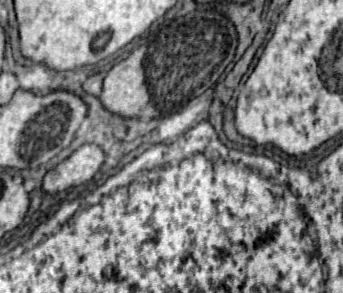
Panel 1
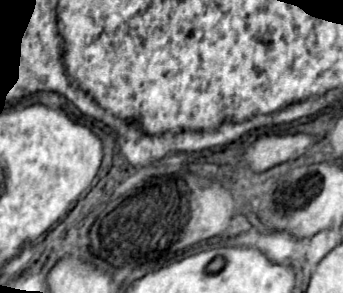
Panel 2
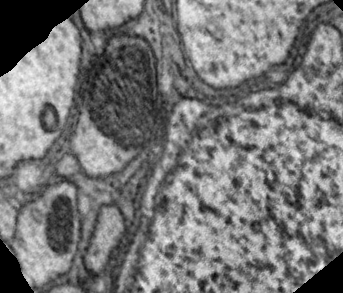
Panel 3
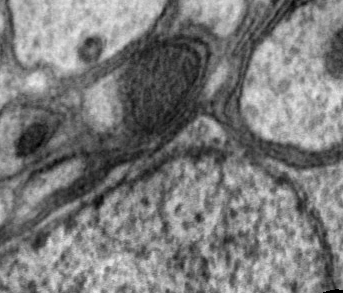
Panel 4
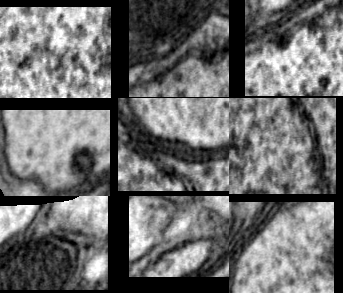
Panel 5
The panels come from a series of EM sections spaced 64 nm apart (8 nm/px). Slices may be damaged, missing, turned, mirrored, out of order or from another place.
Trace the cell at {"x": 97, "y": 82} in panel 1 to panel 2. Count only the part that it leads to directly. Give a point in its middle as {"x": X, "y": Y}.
{"x": 238, "y": 224}

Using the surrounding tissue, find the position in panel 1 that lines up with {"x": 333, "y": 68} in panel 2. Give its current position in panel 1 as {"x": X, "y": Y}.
{"x": 37, "y": 266}

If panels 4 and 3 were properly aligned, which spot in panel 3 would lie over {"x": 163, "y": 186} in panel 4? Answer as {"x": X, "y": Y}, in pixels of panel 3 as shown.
{"x": 190, "y": 182}

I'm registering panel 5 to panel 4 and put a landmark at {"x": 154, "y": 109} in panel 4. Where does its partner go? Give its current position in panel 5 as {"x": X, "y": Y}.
{"x": 168, "y": 10}

